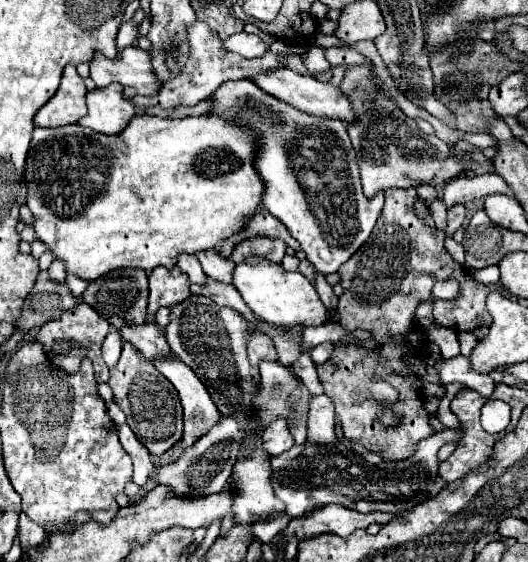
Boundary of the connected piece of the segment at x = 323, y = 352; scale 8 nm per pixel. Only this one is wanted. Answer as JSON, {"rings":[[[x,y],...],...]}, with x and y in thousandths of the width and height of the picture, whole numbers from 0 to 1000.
{"rings":[[[619,609],[612,610],[589,625],[587,632],[593,642],[602,648],[612,648],[631,628],[631,610]]]}

